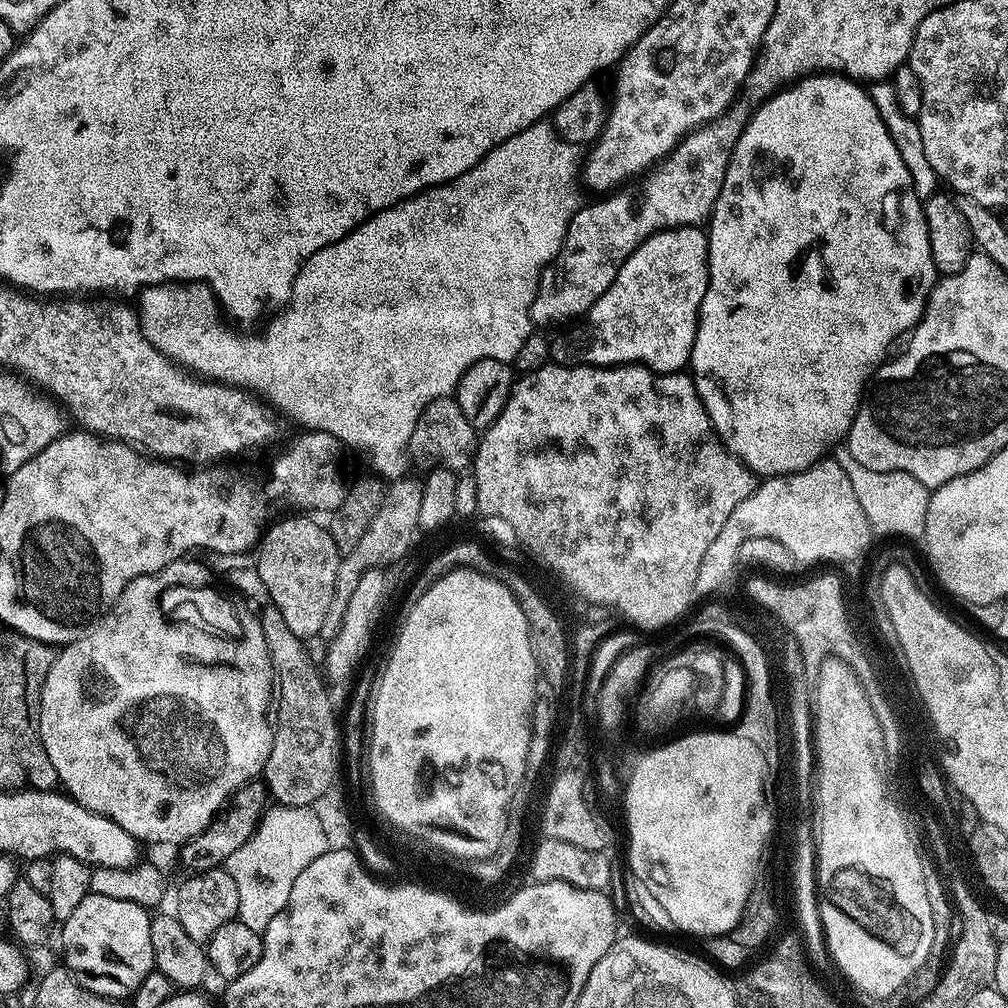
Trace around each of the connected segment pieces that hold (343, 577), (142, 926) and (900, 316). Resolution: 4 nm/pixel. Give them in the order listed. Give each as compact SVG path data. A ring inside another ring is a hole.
M405 478L391 481L387 485L384 501L366 534L354 546L354 550L343 553L338 566L338 575L334 578L334 598L330 598L330 610L326 614L323 635L329 638L335 637L342 626L346 606L350 603L350 598L354 594L354 589L358 587L358 582L362 579L362 574L371 568L380 568L388 564L391 560L400 560L412 548L412 543L416 540L416 532L421 531L418 514L422 510L422 490L423 483L419 479Z
M89 892L82 902L78 902L78 910L62 921L63 967L83 988L94 994L119 1001L131 998L134 990L142 986L142 978L156 967L150 942L151 920L149 909L138 906L138 902L125 902L123 898L106 898L106 894Z
M813 74L797 79L787 86L773 91L772 96L740 129L740 136L736 139L736 145L732 151L732 157L726 170L726 178L722 182L722 190L718 194L717 202L713 207L710 223L706 228L708 237L708 285L706 294L702 298L700 307L700 324L696 328L694 338L694 350L690 361L690 375L696 384L696 389L700 395L700 400L704 404L708 416L712 420L712 426L720 435L720 441L730 449L733 454L757 477L767 478L770 476L789 476L795 472L801 472L819 464L825 459L847 437L850 426L854 422L856 412L860 408L860 402L864 399L866 389L870 381L876 375L877 368L885 363L889 355L888 347L895 342L896 336L903 337L911 333L916 323L924 317L924 308L928 304L928 296L932 292L932 287L937 282L938 273L934 266L934 258L930 254L930 238L928 237L928 227L924 217L924 206L914 194L914 186L910 182L910 170L906 170L906 162L902 162L902 154L898 152L898 146L894 144L894 138L890 138L890 130L886 130L886 122L882 120L882 114L878 112L878 106L874 106L872 93L863 83L850 80L843 74Z

